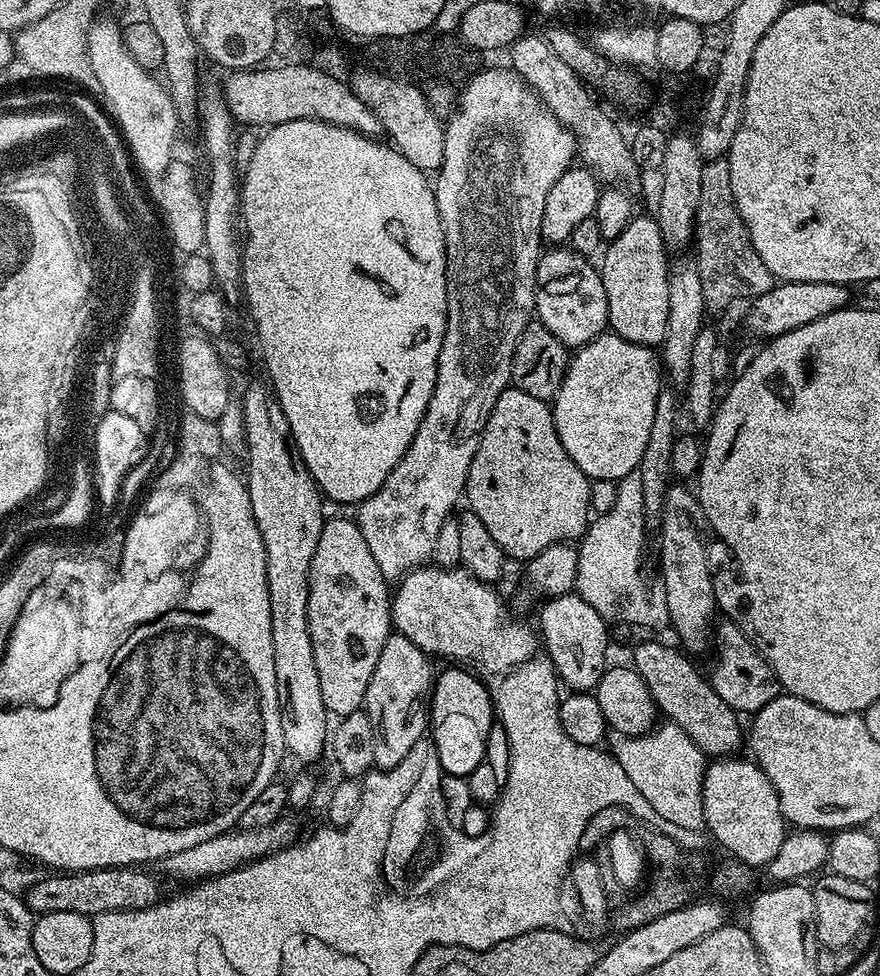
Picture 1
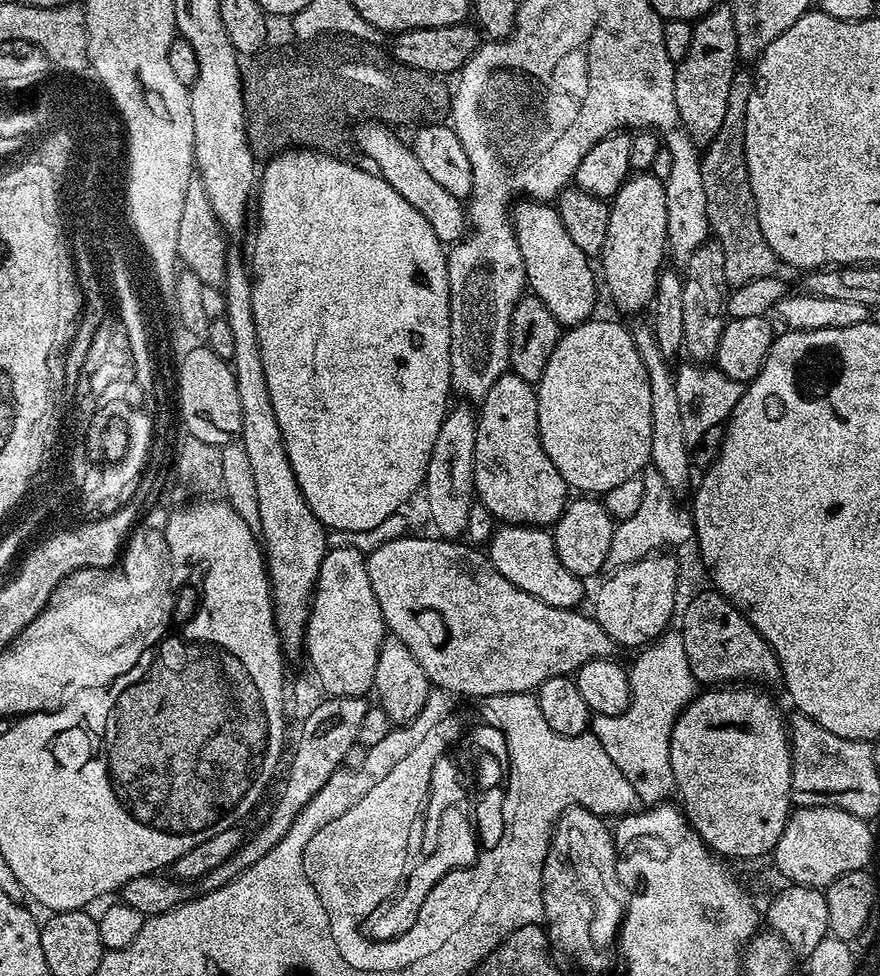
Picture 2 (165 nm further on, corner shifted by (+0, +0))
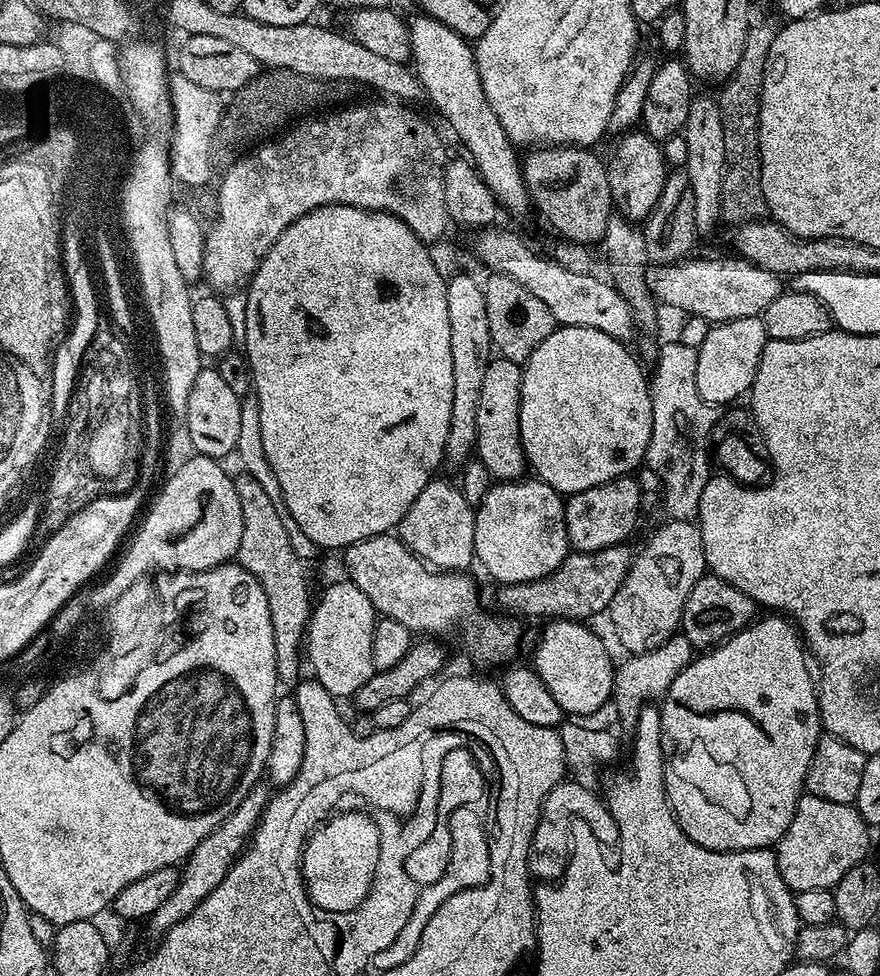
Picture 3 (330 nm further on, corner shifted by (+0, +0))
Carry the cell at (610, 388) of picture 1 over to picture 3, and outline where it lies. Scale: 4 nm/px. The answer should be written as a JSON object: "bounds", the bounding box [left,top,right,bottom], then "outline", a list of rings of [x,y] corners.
{"bounds":[520,326,652,497],"outline":[[[557,326],[553,332],[530,354],[530,358],[522,366],[522,386],[520,387],[520,437],[524,447],[524,458],[529,469],[534,471],[535,479],[550,485],[555,492],[565,497],[576,492],[590,490],[594,486],[602,486],[620,476],[635,473],[645,463],[650,446],[650,430],[652,429],[652,389],[646,372],[640,369],[638,361],[632,357],[629,345],[623,340],[616,340],[610,334],[602,334],[602,330],[590,330],[586,326]]]}

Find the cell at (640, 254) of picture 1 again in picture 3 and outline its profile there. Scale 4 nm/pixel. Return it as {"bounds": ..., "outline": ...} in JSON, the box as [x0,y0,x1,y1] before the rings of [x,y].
{"bounds":[606,130,669,222],"outline":[[[643,130],[625,132],[619,137],[612,157],[606,160],[610,194],[615,211],[626,220],[643,222],[647,220],[662,194],[669,169],[664,163],[660,144],[652,140]]]}

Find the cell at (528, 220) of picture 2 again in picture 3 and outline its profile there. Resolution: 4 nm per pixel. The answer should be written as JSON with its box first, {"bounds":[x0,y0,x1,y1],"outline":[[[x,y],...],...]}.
{"bounds":[407,14,530,216],"outline":[[[416,14],[413,20],[407,21],[407,25],[411,59],[416,60],[414,71],[424,87],[425,97],[429,101],[432,99],[441,118],[452,127],[453,134],[468,151],[467,159],[494,194],[497,205],[516,216],[526,215],[530,211],[530,199],[524,185],[521,159],[516,158],[518,148],[506,130],[502,130],[502,122],[498,122],[498,114],[494,114],[494,106],[490,106],[486,90],[482,90],[473,45],[454,34],[450,26],[442,26],[442,22],[423,14]]]}

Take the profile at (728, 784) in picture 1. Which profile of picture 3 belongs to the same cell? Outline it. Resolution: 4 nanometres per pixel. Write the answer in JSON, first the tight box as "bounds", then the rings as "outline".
{"bounds":[659,614,822,852],"outline":[[[780,614],[761,615],[723,644],[693,658],[663,695],[659,710],[664,789],[686,838],[715,852],[775,846],[794,818],[814,750],[822,738],[818,684],[796,625]]]}

